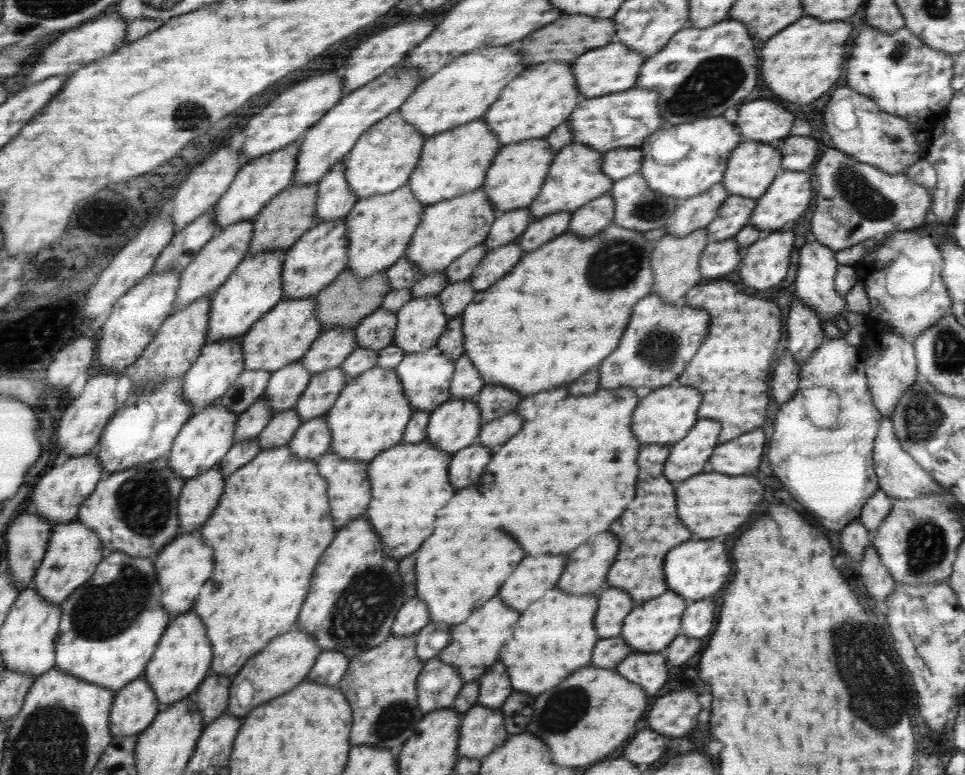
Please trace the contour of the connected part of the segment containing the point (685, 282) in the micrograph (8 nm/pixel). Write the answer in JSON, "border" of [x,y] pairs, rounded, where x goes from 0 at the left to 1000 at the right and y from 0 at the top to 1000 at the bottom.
{"border":[[[732,293],[725,294],[712,302],[709,307],[701,307],[689,302],[679,311],[678,324],[676,324],[675,346],[677,348],[678,368],[674,374],[674,381],[681,381],[686,390],[696,392],[696,395],[709,395],[711,379],[716,372],[721,370],[730,363],[725,355],[724,343],[726,328],[734,315]]]}

